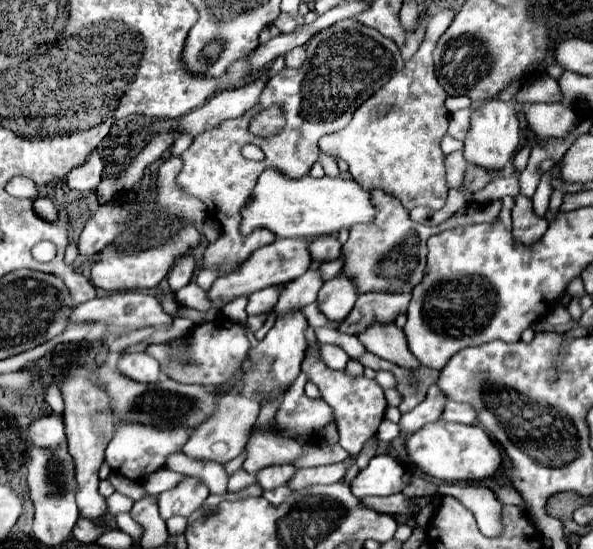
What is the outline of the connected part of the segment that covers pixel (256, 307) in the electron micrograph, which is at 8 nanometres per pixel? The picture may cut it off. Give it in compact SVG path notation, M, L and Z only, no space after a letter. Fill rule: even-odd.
M267 288L267 290L251 294L249 296L249 304L247 304L247 314L249 316L257 316L257 314L267 312L269 308L275 306L277 298L279 298L279 288Z

